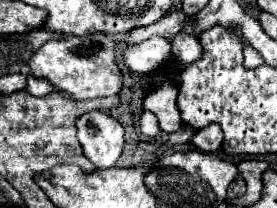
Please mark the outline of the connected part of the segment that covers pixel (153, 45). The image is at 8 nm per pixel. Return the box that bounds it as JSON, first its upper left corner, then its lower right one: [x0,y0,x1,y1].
[121,36,171,74]

